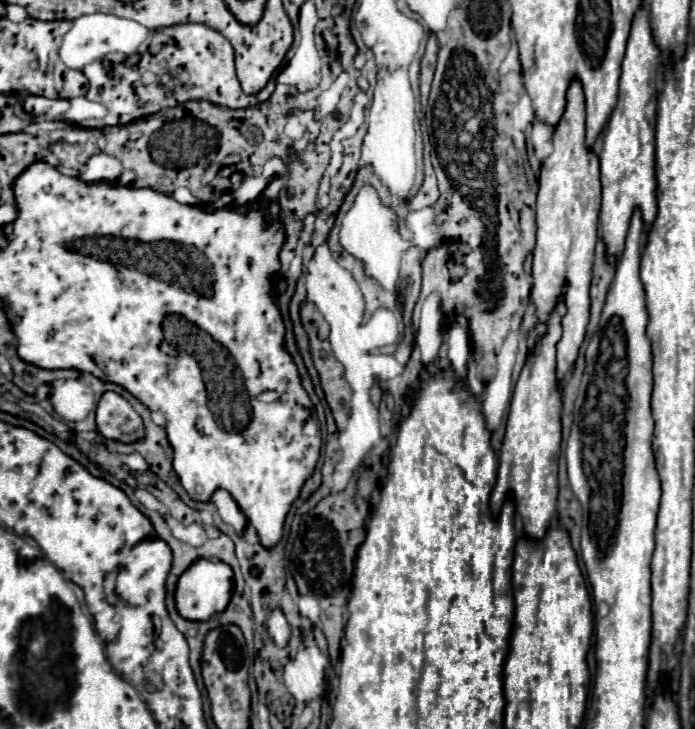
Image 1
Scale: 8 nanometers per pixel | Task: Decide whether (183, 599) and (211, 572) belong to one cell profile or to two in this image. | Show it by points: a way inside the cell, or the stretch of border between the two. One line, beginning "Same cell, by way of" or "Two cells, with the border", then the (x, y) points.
Same cell, by way of (192, 582)

